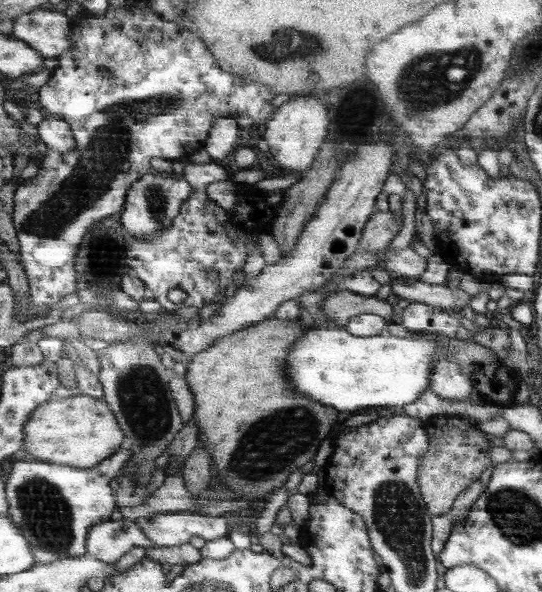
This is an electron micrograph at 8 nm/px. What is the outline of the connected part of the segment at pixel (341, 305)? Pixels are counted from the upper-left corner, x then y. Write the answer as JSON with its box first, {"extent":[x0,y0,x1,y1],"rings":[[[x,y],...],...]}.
{"extent":[321,289,398,327],"rings":[[[338,289],[321,301],[321,313],[329,321],[342,327],[346,327],[353,317],[363,313],[374,313],[388,319],[398,311],[394,299],[380,300],[376,296],[361,296],[350,290]]]}

